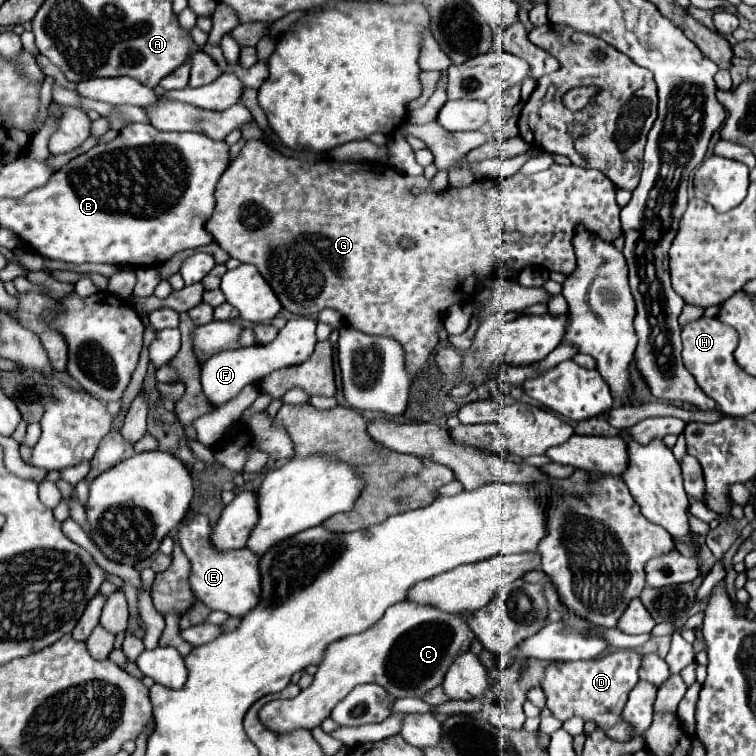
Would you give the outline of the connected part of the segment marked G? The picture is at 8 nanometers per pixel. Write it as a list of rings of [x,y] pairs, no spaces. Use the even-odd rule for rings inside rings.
[[[249,140],[243,150],[239,152],[239,156],[229,164],[229,168],[223,172],[217,190],[215,190],[215,198],[217,198],[217,206],[213,216],[207,222],[207,230],[213,234],[215,242],[231,256],[237,258],[239,262],[249,262],[255,264],[259,268],[259,272],[263,274],[263,278],[269,282],[269,286],[273,288],[273,292],[277,294],[281,306],[297,316],[311,316],[311,314],[319,314],[323,308],[333,308],[337,312],[343,314],[343,318],[347,320],[347,324],[355,330],[361,330],[365,334],[371,336],[387,336],[387,338],[395,338],[403,344],[407,360],[405,360],[405,368],[413,378],[425,378],[427,370],[431,366],[429,356],[431,350],[437,344],[437,334],[439,330],[443,330],[443,314],[451,308],[451,304],[463,304],[474,301],[474,295],[477,286],[491,278],[493,274],[499,272],[501,262],[505,270],[517,270],[517,274],[529,266],[543,266],[549,272],[561,272],[565,276],[569,276],[575,270],[575,248],[571,244],[577,226],[585,226],[589,232],[595,232],[601,240],[607,242],[615,242],[623,230],[619,224],[619,212],[621,206],[615,200],[617,188],[615,184],[603,176],[603,172],[599,170],[587,170],[587,168],[579,168],[579,166],[559,166],[553,164],[551,168],[537,172],[537,174],[515,174],[509,178],[497,178],[497,180],[475,180],[469,186],[449,186],[447,190],[433,190],[431,188],[431,180],[425,176],[407,176],[397,172],[395,168],[391,168],[389,164],[379,164],[375,162],[337,162],[337,161],[324,161],[317,162],[315,166],[311,162],[299,160],[299,158],[287,158],[283,154],[279,154],[277,150],[269,148],[265,142],[259,140]],[[413,184],[419,184],[421,194],[413,196],[409,192],[409,188]],[[401,240],[413,240],[413,246],[401,246]]]

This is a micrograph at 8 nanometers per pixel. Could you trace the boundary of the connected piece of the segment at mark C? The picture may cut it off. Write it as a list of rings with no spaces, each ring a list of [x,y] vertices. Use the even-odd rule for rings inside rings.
[[[413,602],[393,604],[375,628],[367,628],[367,632],[359,632],[359,636],[335,640],[335,644],[327,648],[327,656],[319,662],[311,686],[301,690],[297,698],[267,702],[259,710],[261,724],[275,730],[275,734],[295,732],[299,728],[313,730],[329,718],[333,706],[341,702],[357,684],[367,682],[387,688],[387,692],[395,698],[421,698],[443,682],[443,676],[455,656],[465,652],[475,638],[463,616],[469,614],[445,614],[437,608],[419,606]]]

